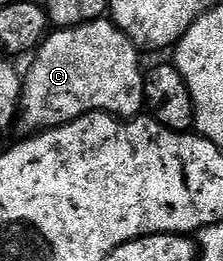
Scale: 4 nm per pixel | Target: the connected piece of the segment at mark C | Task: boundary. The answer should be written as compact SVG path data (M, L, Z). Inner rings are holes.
M112 19L92 20L78 28L62 28L50 31L32 57L33 65L23 76L19 124L29 130L58 128L70 124L92 112L106 112L108 116L132 118L146 111L145 72L141 68L141 56L137 45L132 44Z

